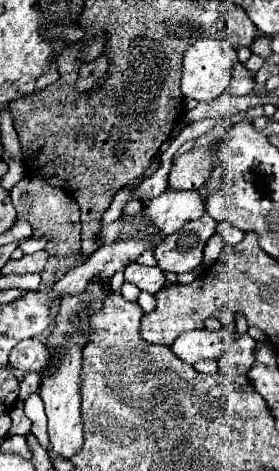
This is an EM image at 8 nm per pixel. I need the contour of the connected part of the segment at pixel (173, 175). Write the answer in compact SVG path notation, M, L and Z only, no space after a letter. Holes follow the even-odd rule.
M218 144L194 148L172 160L168 184L172 190L198 190L206 184L214 170L214 152ZM204 176L204 178L202 178Z

